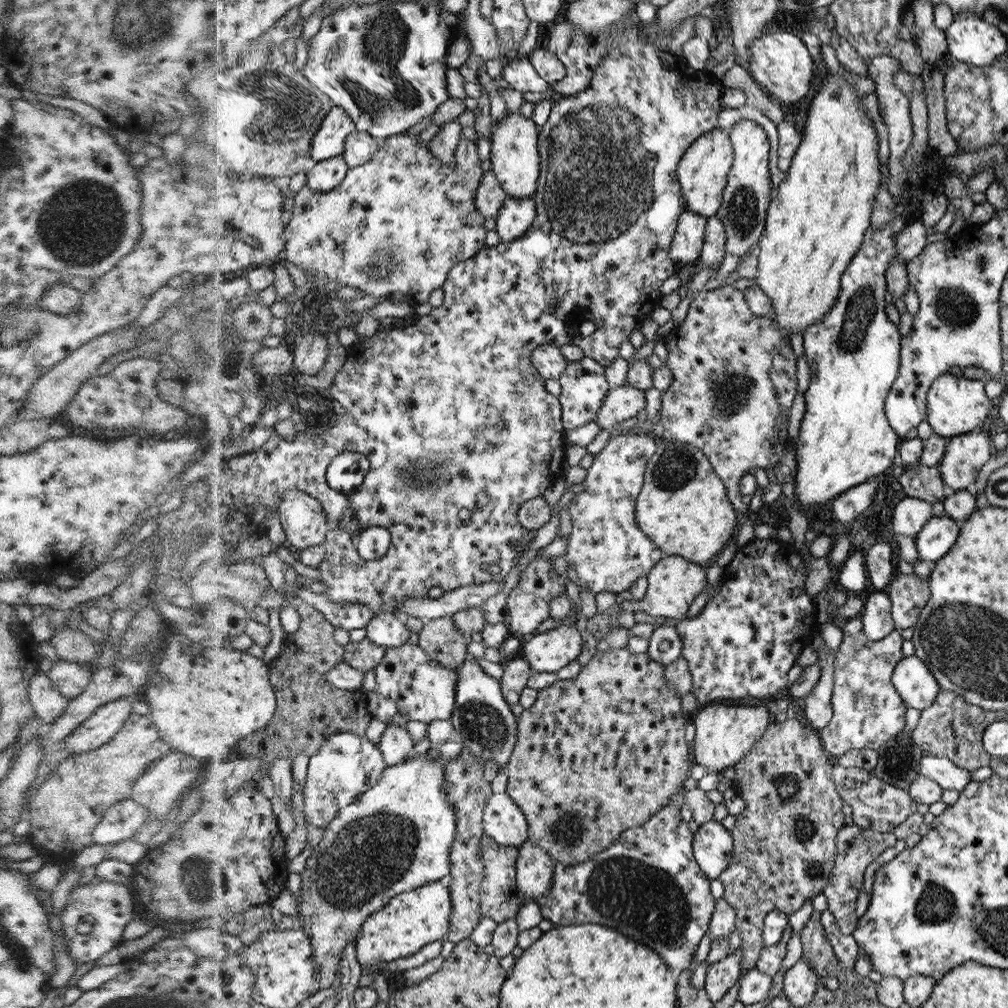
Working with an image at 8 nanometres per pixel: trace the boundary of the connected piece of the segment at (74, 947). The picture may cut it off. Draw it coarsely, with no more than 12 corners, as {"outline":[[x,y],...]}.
{"outline":[[126,884],[77,885],[59,915],[77,964],[122,943],[137,918]]}

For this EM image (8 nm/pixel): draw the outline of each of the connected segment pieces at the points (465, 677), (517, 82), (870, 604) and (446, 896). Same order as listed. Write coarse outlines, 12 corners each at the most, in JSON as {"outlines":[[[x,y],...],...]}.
{"outlines":[[[469,656],[452,720],[482,764],[506,764],[518,718]],[[528,58],[503,66],[518,92],[546,92],[547,83]],[[870,595],[859,617],[869,639],[882,641],[897,628],[891,600]],[[440,881],[395,896],[357,942],[360,963],[386,963],[446,939],[454,910]]]}

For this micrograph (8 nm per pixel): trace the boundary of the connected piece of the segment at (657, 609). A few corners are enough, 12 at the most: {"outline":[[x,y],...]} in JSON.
{"outline":[[664,556],[647,574],[638,606],[682,619],[706,586],[706,572]]}

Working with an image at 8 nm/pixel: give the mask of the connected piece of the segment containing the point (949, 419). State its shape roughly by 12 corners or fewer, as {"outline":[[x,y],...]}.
{"outline":[[935,378],[927,421],[949,439],[982,427],[990,412],[982,380]]}

